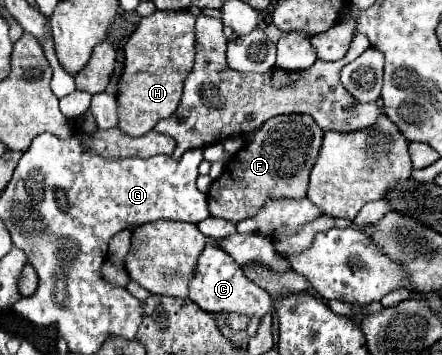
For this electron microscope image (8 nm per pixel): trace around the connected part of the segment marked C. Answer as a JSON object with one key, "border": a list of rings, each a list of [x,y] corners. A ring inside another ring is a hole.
{"border":[[[206,244],[204,252],[198,258],[198,270],[190,282],[190,296],[194,304],[198,304],[206,312],[218,312],[218,310],[228,310],[228,312],[238,312],[250,316],[250,336],[256,334],[260,320],[274,310],[268,292],[262,288],[254,286],[244,274],[242,268],[230,258],[228,252],[224,252],[218,244]]]}

